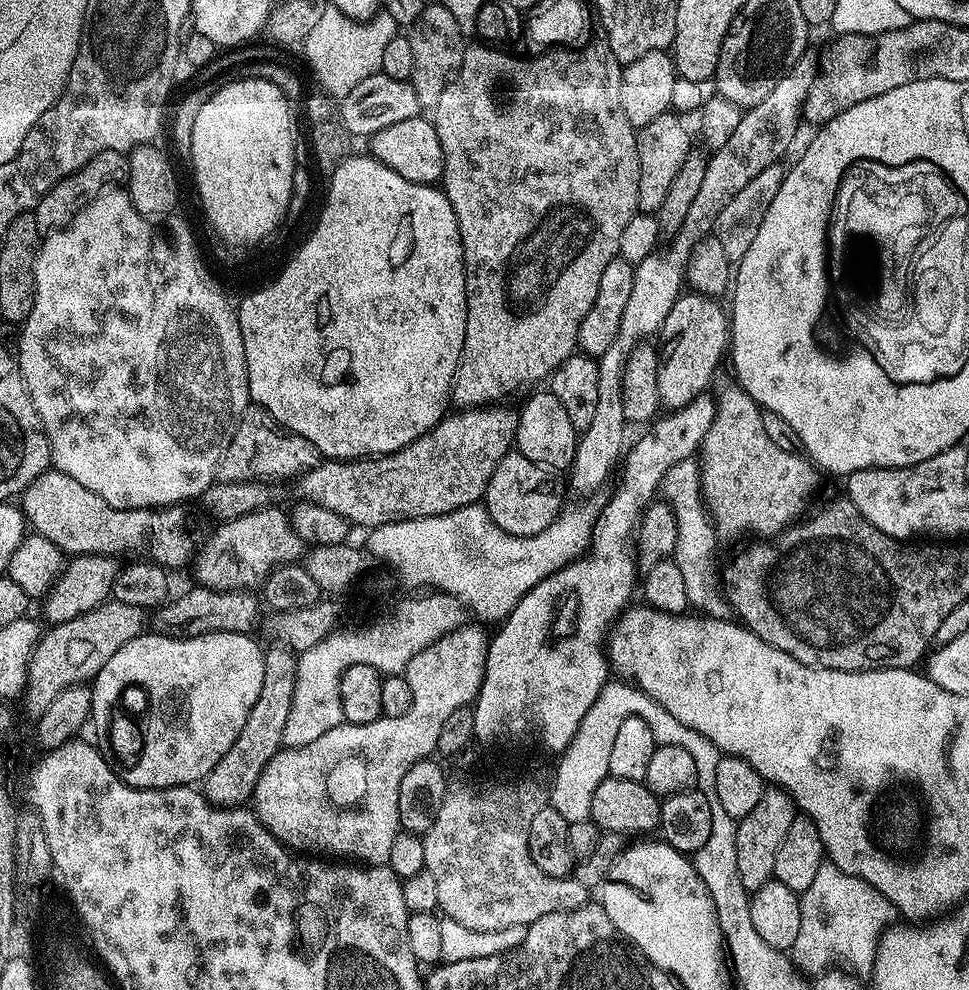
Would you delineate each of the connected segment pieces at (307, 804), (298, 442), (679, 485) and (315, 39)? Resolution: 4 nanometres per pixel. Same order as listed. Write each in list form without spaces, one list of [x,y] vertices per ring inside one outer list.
[[[476,626],[457,629],[412,657],[406,669],[412,701],[410,710],[406,710],[402,718],[381,716],[365,724],[345,722],[338,728],[326,730],[322,738],[314,738],[314,742],[301,748],[281,747],[280,752],[270,758],[266,770],[262,770],[256,783],[254,811],[268,832],[281,840],[285,848],[297,854],[347,858],[364,866],[387,865],[394,838],[402,830],[398,814],[398,790],[406,770],[410,770],[410,766],[419,760],[429,759],[436,752],[438,734],[446,718],[450,718],[454,710],[469,707],[480,694],[488,640],[479,631],[483,632]]]
[[[255,406],[249,407],[236,428],[234,438],[220,460],[218,476],[225,484],[268,482],[266,480],[288,480],[309,472],[315,464],[321,463],[319,450],[306,442],[306,438],[286,432],[268,412]]]
[[[695,459],[678,462],[666,474],[662,485],[662,496],[676,511],[678,522],[678,559],[675,561],[678,570],[682,570],[682,578],[686,582],[686,598],[689,605],[699,615],[708,616],[712,620],[732,620],[734,613],[728,605],[721,590],[718,572],[712,569],[712,555],[716,552],[717,525],[714,523],[713,513],[706,503],[706,492],[702,487],[702,468]]]
[[[329,6],[318,18],[318,26],[310,30],[302,45],[304,56],[316,75],[316,80],[325,88],[323,91],[332,98],[343,98],[363,82],[365,78],[377,75],[382,66],[382,53],[386,50],[390,38],[398,34],[396,19],[383,10],[371,20],[355,22],[346,19],[342,13]]]

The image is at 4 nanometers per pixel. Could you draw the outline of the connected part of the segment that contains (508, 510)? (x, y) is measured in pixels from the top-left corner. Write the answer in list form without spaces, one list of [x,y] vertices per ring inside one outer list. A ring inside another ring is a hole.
[[[512,450],[501,458],[484,491],[483,505],[490,518],[502,530],[515,536],[533,536],[556,521],[561,515],[560,484],[553,473],[541,464],[530,462],[522,453]]]

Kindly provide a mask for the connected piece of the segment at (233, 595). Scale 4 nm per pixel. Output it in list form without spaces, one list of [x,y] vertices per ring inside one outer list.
[[[195,586],[180,597],[169,599],[159,611],[160,620],[165,624],[169,633],[180,638],[190,636],[205,636],[211,632],[242,632],[255,633],[256,623],[260,620],[262,604],[256,600],[251,591],[245,590],[214,590],[203,586]]]

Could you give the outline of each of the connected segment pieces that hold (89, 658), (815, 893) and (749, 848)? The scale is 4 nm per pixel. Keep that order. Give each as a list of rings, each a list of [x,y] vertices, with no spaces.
[[[109,599],[99,608],[91,608],[84,615],[74,618],[70,622],[62,622],[51,627],[48,630],[50,632],[47,631],[36,645],[36,653],[32,655],[32,665],[28,668],[29,688],[26,697],[28,696],[29,706],[36,708],[35,710],[43,710],[46,706],[50,706],[50,702],[54,702],[54,698],[58,698],[58,694],[62,690],[95,678],[102,670],[102,666],[106,666],[106,662],[110,662],[110,658],[114,658],[114,654],[118,654],[118,650],[122,650],[122,646],[126,646],[126,642],[145,635],[144,623],[147,622],[148,616],[149,613],[143,608],[126,606],[122,602]]]
[[[830,862],[820,867],[814,882],[799,893],[799,898],[802,927],[798,930],[798,942],[790,949],[797,969],[804,974],[820,974],[835,965],[832,964],[835,960],[841,960],[849,964],[853,973],[871,973],[876,963],[877,945],[893,923],[891,920],[897,919],[896,907],[866,881],[838,870]]]
[[[775,786],[765,787],[762,798],[758,798],[754,810],[736,825],[738,846],[738,878],[745,891],[756,893],[767,880],[773,879],[774,858],[790,830],[790,822],[798,819],[798,809],[788,793]]]

